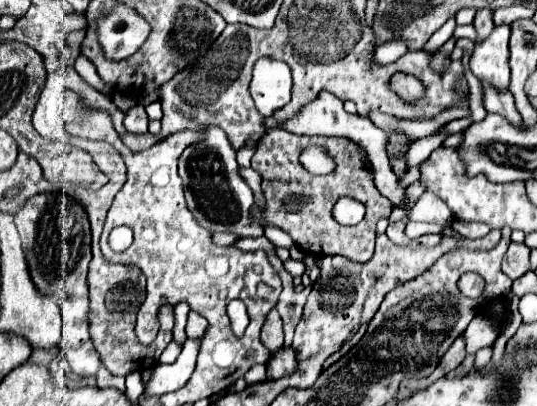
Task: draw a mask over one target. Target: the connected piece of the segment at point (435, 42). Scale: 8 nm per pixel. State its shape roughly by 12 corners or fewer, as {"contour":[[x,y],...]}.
{"contour":[[451,17],[429,39],[427,49],[439,47],[451,37],[455,19]]}

